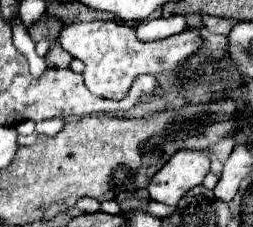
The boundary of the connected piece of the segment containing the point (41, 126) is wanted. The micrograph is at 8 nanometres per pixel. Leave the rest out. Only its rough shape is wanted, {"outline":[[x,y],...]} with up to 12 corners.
{"outline":[[62,119],[36,123],[36,133],[56,135],[62,129]]}

